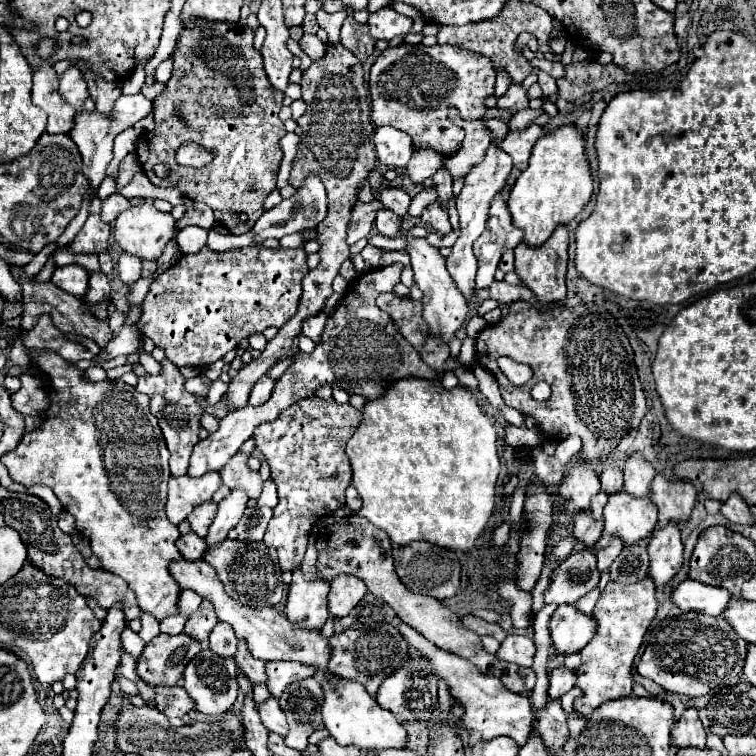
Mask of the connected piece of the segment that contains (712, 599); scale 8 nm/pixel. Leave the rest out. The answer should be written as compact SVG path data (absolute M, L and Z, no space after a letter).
M685 579L671 591L671 601L681 611L697 611L703 615L721 615L731 595L721 587L703 585L693 579Z

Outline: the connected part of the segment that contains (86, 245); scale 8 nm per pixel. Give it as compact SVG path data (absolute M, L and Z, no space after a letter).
M93 195L91 207L89 207L89 219L81 227L81 231L77 233L73 243L67 247L69 251L75 251L75 253L103 253L103 251L107 251L111 227L99 219L99 211L101 211L101 201L97 199L97 195Z

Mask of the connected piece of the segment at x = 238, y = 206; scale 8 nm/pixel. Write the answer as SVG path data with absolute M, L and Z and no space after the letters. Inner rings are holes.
M187 21L187 25L183 25L179 33L171 59L173 59L171 79L165 83L165 91L161 91L155 97L155 109L153 109L155 129L143 133L137 143L139 163L155 187L169 187L169 185L179 187L179 191L185 197L207 203L213 209L217 223L225 225L233 235L243 235L263 215L263 201L275 189L275 181L277 181L277 173L283 157L279 141L287 133L283 121L277 117L285 95L277 89L271 89L271 83L267 81L267 75L263 69L263 57L253 47L253 29L241 23ZM201 109L205 109L205 127L201 127L199 131L193 131L197 129L193 125L201 123L203 119ZM191 139L215 153L215 159L209 165L201 169L193 169L193 167L181 167L175 163L175 151L185 141L191 141ZM159 161L167 163L171 169L169 177L165 179L159 179L153 173L153 165ZM241 213L249 217L247 223L239 219Z

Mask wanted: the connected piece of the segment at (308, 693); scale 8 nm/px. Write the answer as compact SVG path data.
M315 677L295 681L283 691L279 703L289 721L289 735L285 737L287 747L305 753L309 735L323 729L323 719L319 713L323 705L321 683Z

